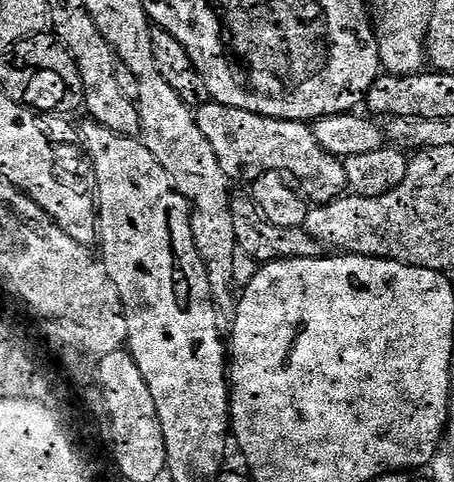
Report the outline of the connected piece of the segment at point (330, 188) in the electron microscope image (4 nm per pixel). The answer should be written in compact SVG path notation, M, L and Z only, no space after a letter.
M214 104L205 106L206 114L203 117L201 114L200 124L202 134L208 143L212 143L227 177L255 179L270 171L299 177L302 180L302 197L314 205L326 205L347 192L345 164L318 142L318 137L307 122L283 121L280 117L253 113L250 107Z

